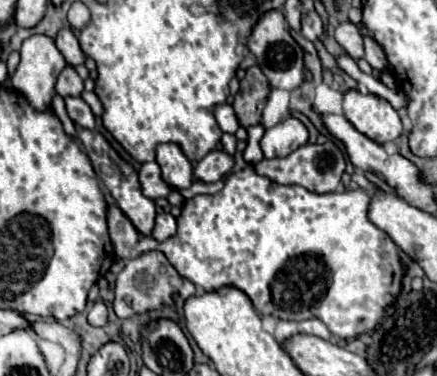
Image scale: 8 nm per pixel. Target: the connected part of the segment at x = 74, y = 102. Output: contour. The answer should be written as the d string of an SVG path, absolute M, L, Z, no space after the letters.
M65 97L65 107L75 125L79 125L83 129L95 127L95 117L91 113L91 107L81 97Z

